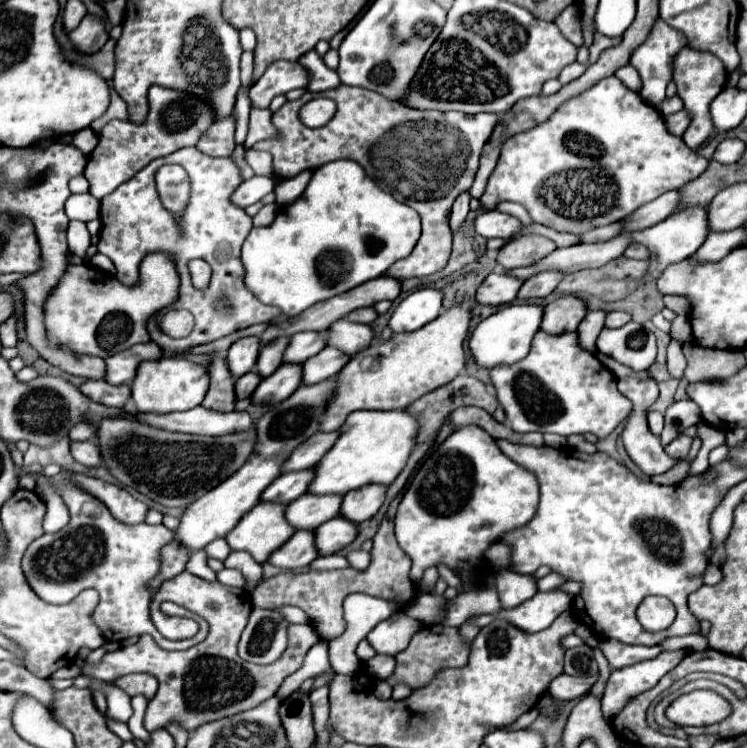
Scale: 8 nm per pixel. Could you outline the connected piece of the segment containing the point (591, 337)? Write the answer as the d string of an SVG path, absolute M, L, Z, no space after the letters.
M589 311L585 315L585 319L577 327L577 343L581 345L581 349L585 349L589 353L597 353L595 341L603 329L603 321L605 321L603 311Z

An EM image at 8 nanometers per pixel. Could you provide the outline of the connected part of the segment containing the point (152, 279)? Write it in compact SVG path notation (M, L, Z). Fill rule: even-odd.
M153 251L145 255L139 265L139 279L129 287L119 279L101 273L89 263L69 265L43 303L47 343L53 349L101 359L125 351L131 345L147 343L151 341L147 321L157 311L177 301L179 285L175 257L165 251Z

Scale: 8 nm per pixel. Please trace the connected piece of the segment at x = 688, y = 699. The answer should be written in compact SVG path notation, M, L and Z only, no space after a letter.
M691 691L677 697L665 711L667 719L679 727L685 725L711 725L723 719L717 713L731 713L731 705L713 691Z

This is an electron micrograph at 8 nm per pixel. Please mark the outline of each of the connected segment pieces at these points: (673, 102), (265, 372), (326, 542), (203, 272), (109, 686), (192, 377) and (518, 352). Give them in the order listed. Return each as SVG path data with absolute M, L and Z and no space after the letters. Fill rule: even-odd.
M673 95L673 97L665 97L659 105L655 105L655 109L663 115L663 117L667 117L667 115L671 115L671 113L677 113L677 111L681 111L683 109L683 99L679 97L679 95Z
M279 337L261 349L257 365L255 365L255 371L259 377L269 377L281 365L281 357L287 343L289 343L287 337Z
M333 517L329 523L323 523L315 529L315 549L319 557L333 555L347 547L357 535L357 525L349 523L343 517Z
M195 259L195 261L191 261L189 269L191 269L193 285L197 289L207 289L209 281L211 281L211 267L203 259Z
M89 677L89 689L91 691L103 691L105 697L107 697L107 715L117 719L117 721L123 721L127 723L127 719L133 715L133 709L131 709L131 697L127 693L123 693L119 687L115 687L113 683L107 683L107 681L99 681L95 677Z
M163 357L161 361L151 361L137 369L137 377L131 385L131 397L139 413L173 413L201 405L207 387L209 375L203 365L195 365L183 357Z
M507 305L497 313L483 319L471 333L469 351L479 367L493 369L497 365L515 365L521 361L531 347L533 335L539 331L543 317L543 307L537 305Z

